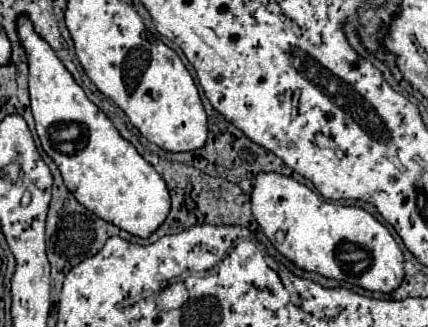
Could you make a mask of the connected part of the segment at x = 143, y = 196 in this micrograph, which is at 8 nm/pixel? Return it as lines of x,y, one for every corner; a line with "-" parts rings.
20,18
18,34
30,64
28,86
36,132
44,152
60,168
66,188
98,218
138,238
148,238
164,224
170,212
166,182
136,148
118,134
108,116
86,98
84,90
74,82
48,42
32,30
26,18

